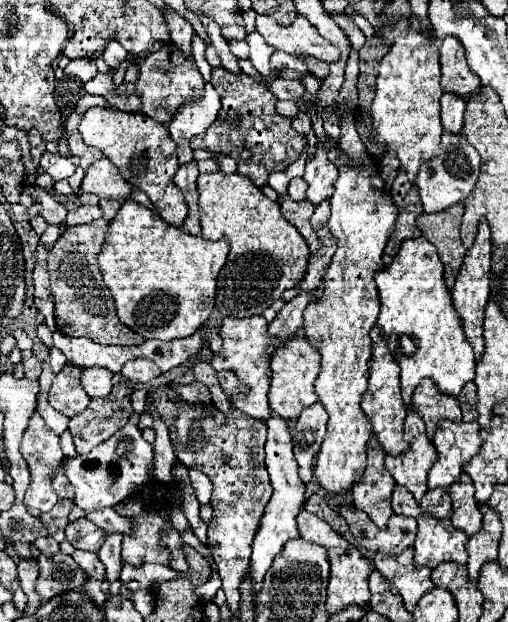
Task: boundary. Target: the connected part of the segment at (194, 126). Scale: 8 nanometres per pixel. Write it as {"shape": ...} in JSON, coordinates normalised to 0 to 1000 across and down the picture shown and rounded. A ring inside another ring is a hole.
{"shape":[[[406,133],[402,153],[394,159],[370,162],[350,172],[343,191],[331,201],[331,211],[346,230],[354,262],[378,259],[378,240],[370,230],[374,220],[402,214],[421,198],[429,178],[433,178],[433,153],[417,133]]]}

